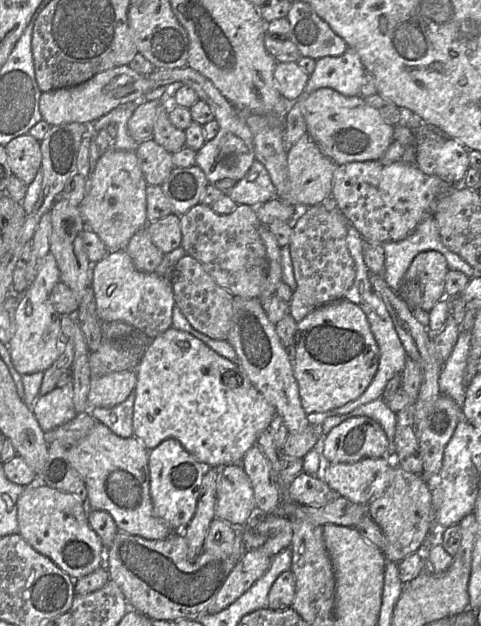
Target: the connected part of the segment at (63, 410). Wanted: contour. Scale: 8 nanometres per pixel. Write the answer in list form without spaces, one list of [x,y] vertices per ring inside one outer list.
[[[67,383],[39,396],[31,409],[45,434],[71,421],[77,415],[74,407],[74,383]]]

